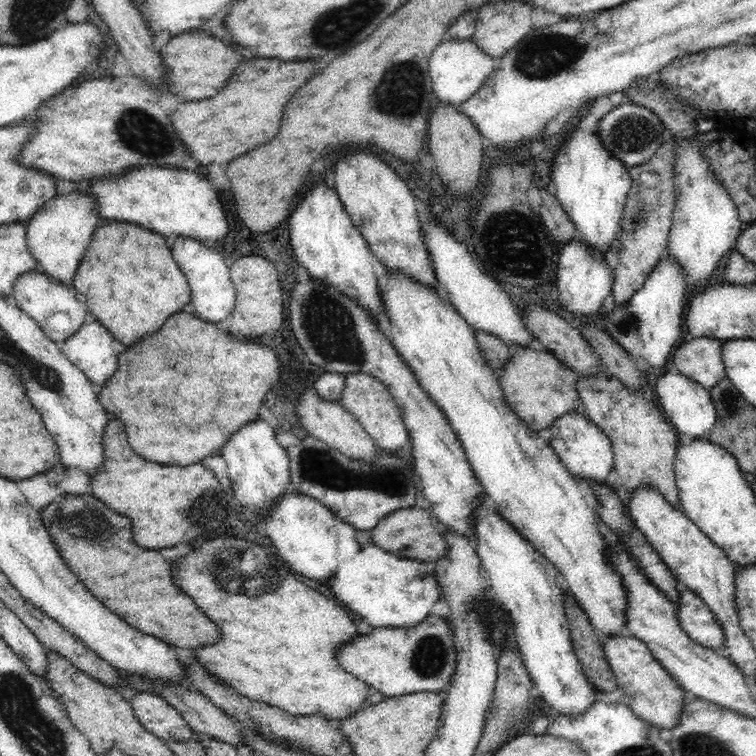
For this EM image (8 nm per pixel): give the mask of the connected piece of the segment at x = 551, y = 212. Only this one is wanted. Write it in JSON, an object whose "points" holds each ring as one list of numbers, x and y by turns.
{"points":[[540,190,542,194,542,206,540,206,540,218,550,232,552,240,558,244,566,244,576,236,576,227,564,210,561,209,558,199,550,198,546,190]]}

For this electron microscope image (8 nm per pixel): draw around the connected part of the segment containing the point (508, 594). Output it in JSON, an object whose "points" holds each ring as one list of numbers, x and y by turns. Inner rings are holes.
{"points":[[487,503,475,508,473,512,474,541,481,567,490,576,490,594,493,602,501,604,507,610,513,631,511,638,515,640,525,667,533,684,542,693,542,698,558,713,576,716,583,713,594,701,596,690,588,682,578,657,574,652,569,622,564,610,564,592,566,586,556,567,544,558,531,544,523,538,506,519,498,516]]}

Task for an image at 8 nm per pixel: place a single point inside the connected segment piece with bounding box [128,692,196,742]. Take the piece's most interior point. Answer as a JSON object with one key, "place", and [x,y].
{"place":[157,716]}

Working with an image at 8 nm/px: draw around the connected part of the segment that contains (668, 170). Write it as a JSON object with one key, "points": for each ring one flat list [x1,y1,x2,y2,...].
{"points":[[667,136,650,160,644,164,629,167,633,183,624,206,620,243,616,245,619,262,616,274,614,274,614,282,612,282,614,307,626,306,627,300,642,288,648,276,668,250,673,210,676,204,674,148,676,148,674,137]]}

